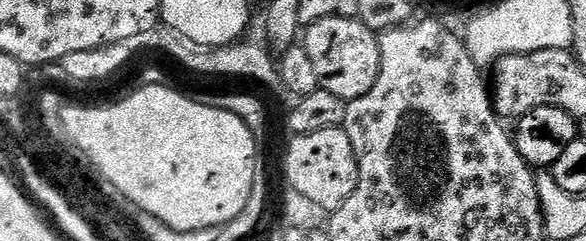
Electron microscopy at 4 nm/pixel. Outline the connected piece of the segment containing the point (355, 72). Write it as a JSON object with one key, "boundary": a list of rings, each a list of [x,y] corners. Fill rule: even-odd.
{"boundary":[[[334,16],[308,24],[302,33],[301,45],[313,62],[319,87],[329,90],[329,94],[337,94],[337,98],[350,102],[373,90],[381,70],[379,36],[358,18]]]}

